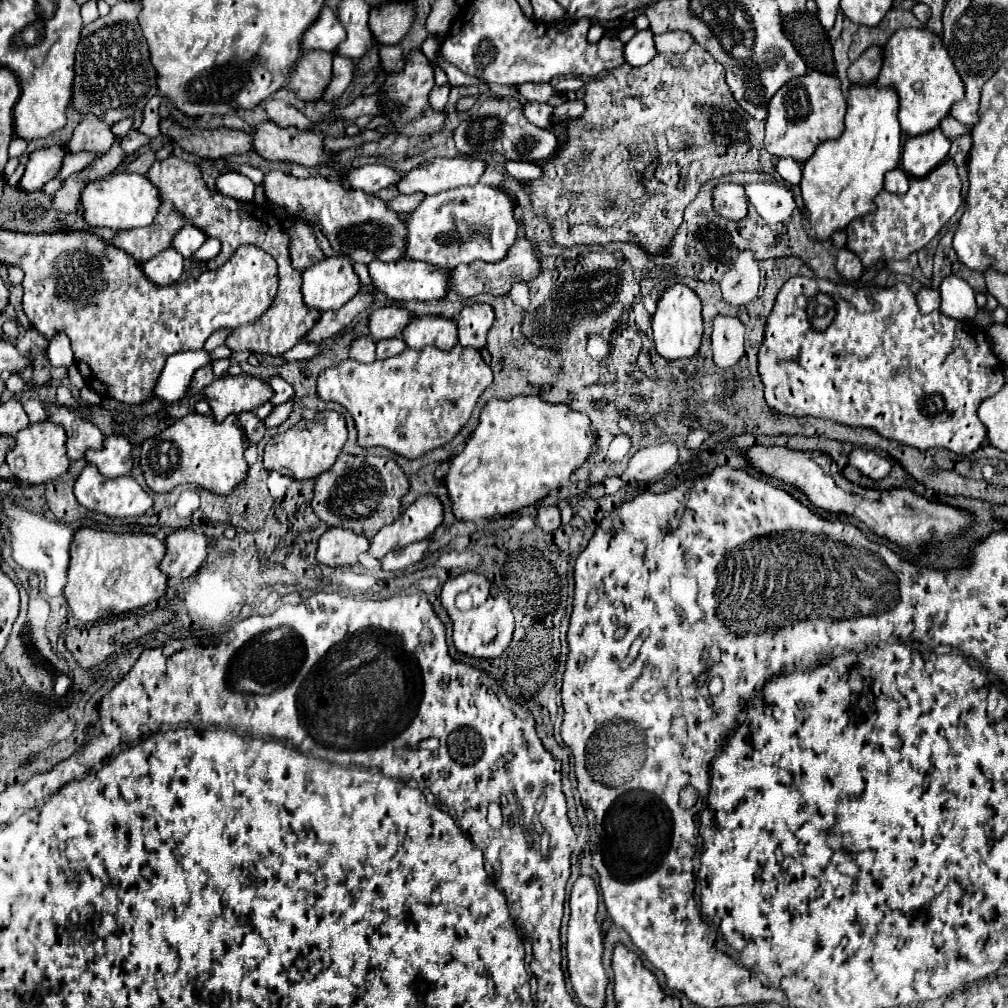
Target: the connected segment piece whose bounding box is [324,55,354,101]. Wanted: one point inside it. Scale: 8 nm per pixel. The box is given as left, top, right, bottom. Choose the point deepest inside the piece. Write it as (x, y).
(343, 67)

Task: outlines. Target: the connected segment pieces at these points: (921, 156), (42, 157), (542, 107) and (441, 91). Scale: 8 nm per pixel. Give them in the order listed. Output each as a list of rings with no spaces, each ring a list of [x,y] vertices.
[[[940,129],[910,137],[902,149],[902,169],[910,177],[926,177],[948,157],[948,149],[950,139],[946,139]]]
[[[62,145],[34,151],[26,165],[26,173],[20,181],[20,189],[24,189],[24,191],[42,189],[50,179],[54,179],[58,175],[66,155],[68,155],[68,151]]]
[[[524,103],[524,115],[528,117],[528,121],[542,129],[550,129],[556,125],[552,117],[552,107],[548,103]]]
[[[442,85],[442,87],[434,87],[430,91],[430,107],[440,111],[446,107],[448,103],[448,95],[450,95],[450,85]]]

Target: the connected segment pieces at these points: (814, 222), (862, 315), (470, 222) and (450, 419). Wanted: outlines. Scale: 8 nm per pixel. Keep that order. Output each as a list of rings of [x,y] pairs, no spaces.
[[[868,85],[868,89],[848,89],[846,129],[838,141],[818,145],[802,169],[802,197],[810,211],[810,227],[818,241],[830,239],[836,229],[844,229],[852,219],[874,209],[874,197],[882,191],[884,173],[900,163],[898,93],[892,87]]]
[[[792,277],[782,285],[766,321],[764,343],[758,353],[758,373],[764,383],[768,407],[782,415],[870,427],[884,439],[904,443],[918,451],[942,447],[958,455],[980,449],[986,429],[978,419],[978,405],[1006,383],[1002,363],[992,353],[986,331],[970,329],[962,321],[948,319],[938,309],[922,315],[916,307],[914,293],[904,283],[878,291],[874,285],[834,285],[832,281],[810,277]]]
[[[482,183],[428,195],[418,209],[406,217],[408,257],[444,269],[456,269],[458,265],[472,261],[502,261],[514,241],[522,237],[520,223],[514,217],[514,207],[516,205],[508,193]]]
[[[456,345],[452,351],[440,351],[436,347],[426,347],[422,351],[406,349],[404,353],[374,361],[370,365],[360,365],[352,359],[340,363],[338,367],[330,367],[318,377],[318,397],[324,401],[340,403],[352,417],[358,429],[358,445],[360,447],[386,447],[402,457],[416,459],[428,451],[442,447],[452,441],[456,433],[468,423],[480,395],[492,385],[492,371],[484,363],[480,351],[464,349]]]

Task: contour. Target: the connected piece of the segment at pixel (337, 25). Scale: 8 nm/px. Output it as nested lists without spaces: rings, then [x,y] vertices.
[[[324,7],[320,17],[316,19],[316,23],[304,35],[304,49],[336,53],[338,45],[344,39],[346,39],[346,31],[344,31],[340,19],[336,17],[336,13],[332,13],[330,7]]]

